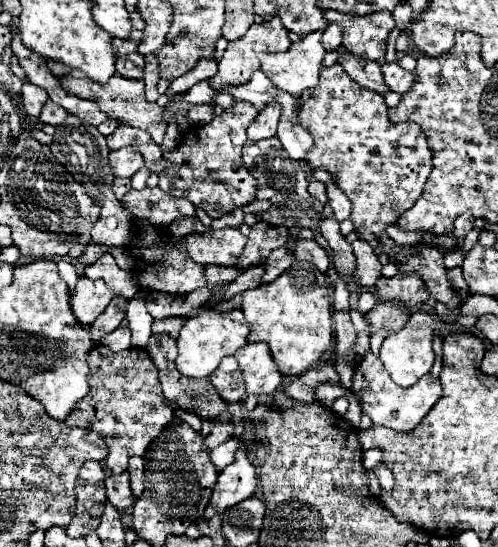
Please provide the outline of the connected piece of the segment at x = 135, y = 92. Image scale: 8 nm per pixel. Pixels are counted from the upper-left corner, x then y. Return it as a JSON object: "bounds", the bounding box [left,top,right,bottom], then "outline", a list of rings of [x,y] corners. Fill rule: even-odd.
{"bounds":[61,71,167,145],"outline":[[[71,71],[67,77],[61,79],[61,85],[65,85],[65,89],[69,89],[71,95],[77,95],[77,97],[85,97],[85,99],[91,99],[91,101],[99,101],[99,109],[109,117],[109,119],[115,119],[119,123],[127,123],[131,127],[139,127],[143,131],[147,131],[153,141],[157,145],[161,145],[163,137],[165,137],[165,131],[167,131],[167,119],[163,117],[165,113],[165,107],[163,105],[157,105],[157,103],[149,103],[145,99],[145,89],[143,89],[143,81],[129,81],[125,77],[117,77],[113,75],[105,85],[99,85],[95,81],[91,81],[85,73],[81,71]]]}

